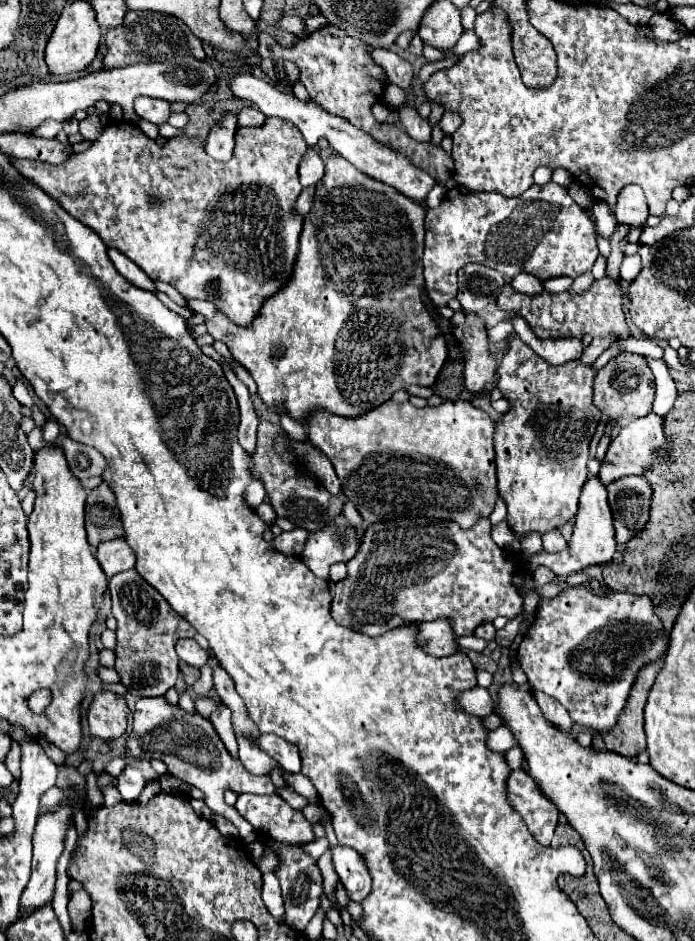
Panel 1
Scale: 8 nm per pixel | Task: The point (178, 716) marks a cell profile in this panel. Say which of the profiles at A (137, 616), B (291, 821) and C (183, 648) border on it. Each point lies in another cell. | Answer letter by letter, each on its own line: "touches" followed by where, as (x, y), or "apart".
A: touches (151, 696)
B: touches (245, 819)
C: apart

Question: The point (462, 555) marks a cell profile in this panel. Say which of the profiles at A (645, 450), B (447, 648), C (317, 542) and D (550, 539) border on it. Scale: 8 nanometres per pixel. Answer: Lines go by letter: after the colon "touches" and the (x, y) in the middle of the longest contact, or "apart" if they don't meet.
A: apart
B: touches (442, 618)
C: touches (355, 554)
D: apart

